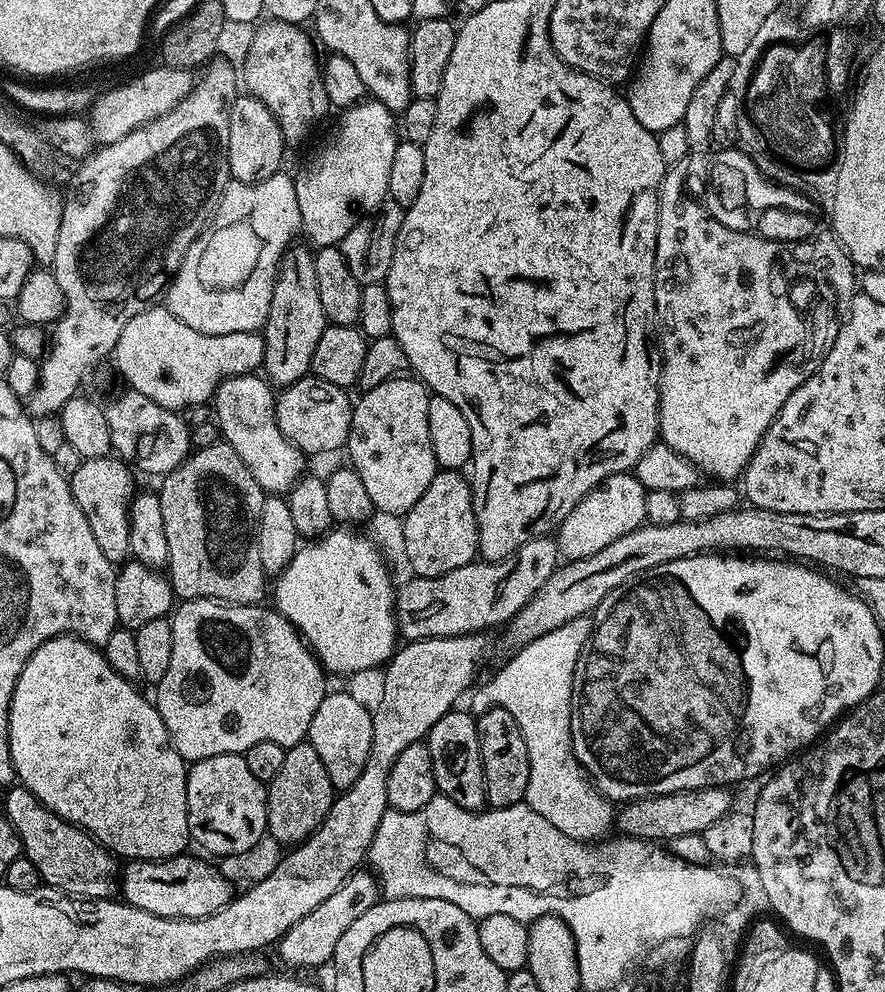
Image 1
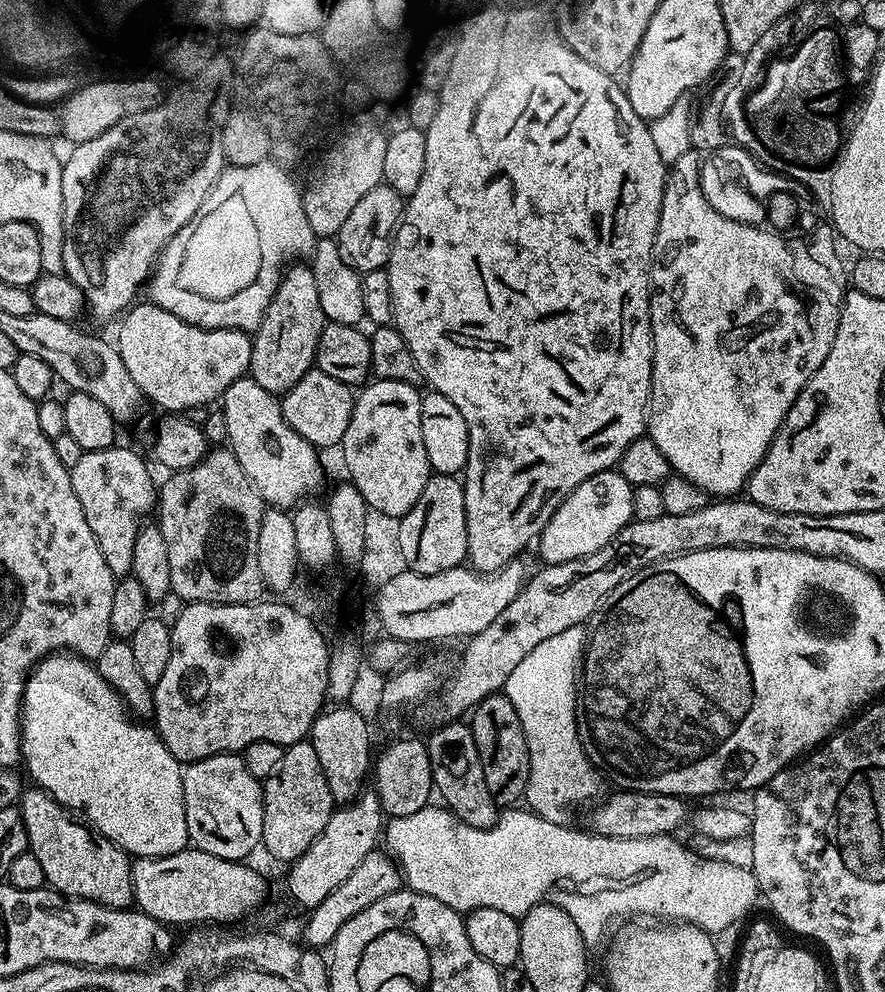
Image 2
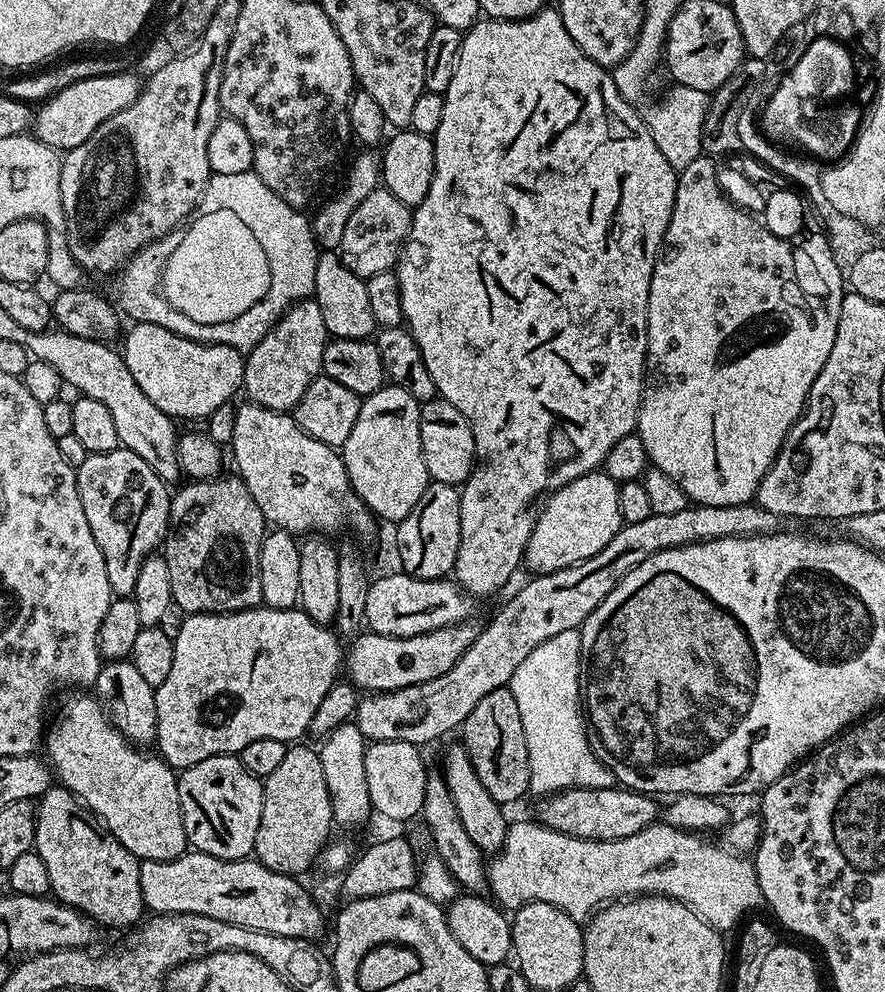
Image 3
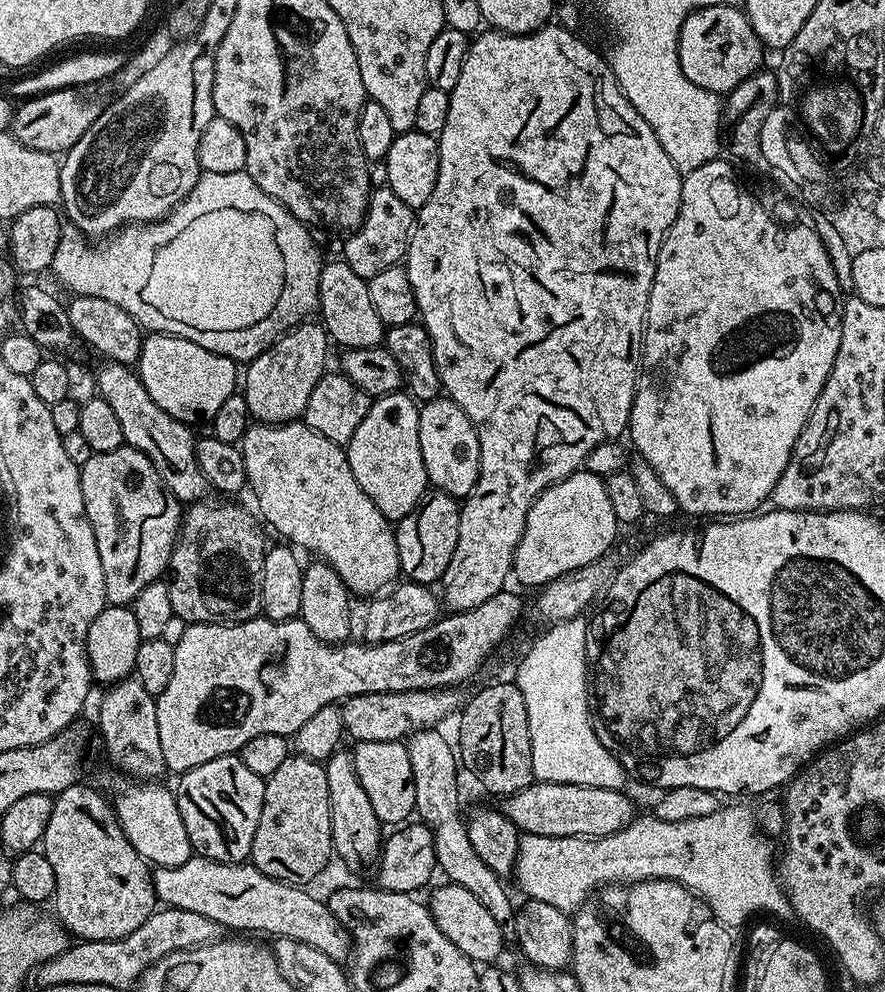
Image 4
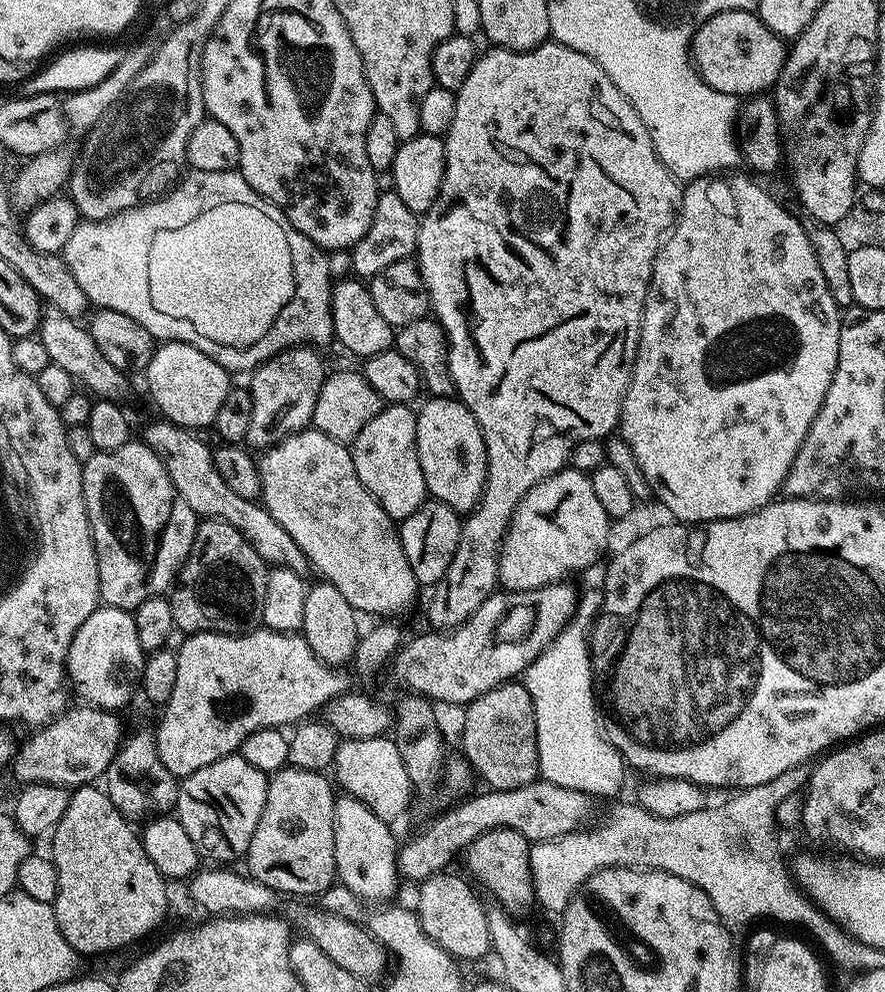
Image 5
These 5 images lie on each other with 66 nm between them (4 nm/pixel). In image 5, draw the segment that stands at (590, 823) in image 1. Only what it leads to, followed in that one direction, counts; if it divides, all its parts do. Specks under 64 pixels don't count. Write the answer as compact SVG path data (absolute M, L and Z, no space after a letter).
M599 587L583 589L572 621L522 673L522 683L534 702L540 776L593 798L614 795L623 786L626 773L623 756L604 734L594 687L590 633L603 604L604 593Z

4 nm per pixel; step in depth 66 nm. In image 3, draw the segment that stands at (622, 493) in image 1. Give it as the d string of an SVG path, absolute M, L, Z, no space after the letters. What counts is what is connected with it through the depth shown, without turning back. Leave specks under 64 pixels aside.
M603 470L574 478L574 482L566 487L555 489L547 500L548 505L539 509L530 542L524 551L523 563L532 574L562 570L586 558L594 558L594 554L598 554L598 550L602 550L602 546L606 546L624 524L620 485Z

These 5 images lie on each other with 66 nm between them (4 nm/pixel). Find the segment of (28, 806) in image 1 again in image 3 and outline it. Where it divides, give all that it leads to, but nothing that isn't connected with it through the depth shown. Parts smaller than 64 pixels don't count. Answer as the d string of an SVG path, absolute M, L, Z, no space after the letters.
M53 786L39 797L34 851L42 858L42 862L46 862L46 870L50 873L51 895L61 904L77 908L100 926L113 924L116 928L131 929L141 923L146 909L142 898L140 861L134 854L130 854L130 850L126 850L126 846L122 846L122 842L118 842L118 838L111 836L102 821L68 789Z

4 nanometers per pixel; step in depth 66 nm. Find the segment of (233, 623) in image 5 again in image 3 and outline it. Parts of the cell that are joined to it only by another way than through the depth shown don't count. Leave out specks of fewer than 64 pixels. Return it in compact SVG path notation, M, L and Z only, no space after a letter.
M221 474L216 477L216 479L212 480L192 480L191 482L184 482L179 485L176 489L180 488L171 493L172 497L172 505L170 506L170 518L168 519L168 534L164 537L164 543L162 545L162 555L164 561L166 562L166 566L170 566L170 590L172 591L172 603L178 609L181 608L181 613L191 614L193 612L241 612L242 610L246 610L247 608L258 608L261 607L262 604L262 578L260 577L260 571L258 570L258 554L262 550L262 542L264 541L264 537L266 535L266 521L264 519L264 515L262 514L262 510L258 506L258 502L254 502L254 498L250 498L250 490L246 490L246 486L244 485L244 481L240 479L239 475L231 474L232 476L227 476L227 474Z

